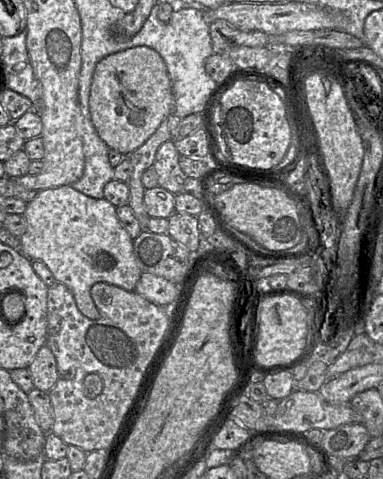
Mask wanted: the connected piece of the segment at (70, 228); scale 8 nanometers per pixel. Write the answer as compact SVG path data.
M70 185L38 191L23 213L27 230L20 237L21 252L30 260L46 264L57 282L63 283L72 292L77 308L87 318L96 320L100 313L90 295L91 287L98 282L115 285L127 291L135 291L141 270L130 237L117 217L116 207L106 199L94 199L75 190Z

